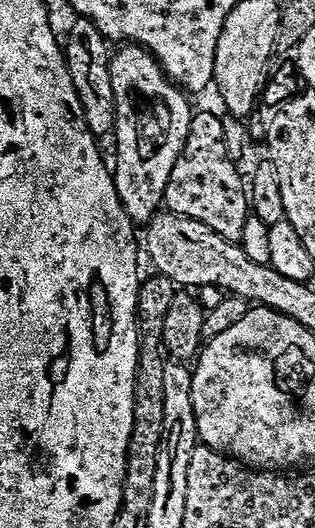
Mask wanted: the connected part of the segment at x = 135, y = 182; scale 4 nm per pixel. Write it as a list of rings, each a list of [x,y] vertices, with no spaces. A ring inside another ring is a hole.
[[[126,43],[117,53],[108,57],[109,81],[113,91],[113,127],[111,137],[117,143],[117,153],[111,160],[111,175],[113,177],[113,191],[126,217],[133,220],[144,221],[158,207],[159,196],[153,192],[153,183],[158,183],[163,172],[163,153],[159,146],[145,154],[147,144],[151,138],[155,138],[157,128],[161,128],[161,120],[167,114],[168,108],[173,106],[171,89],[175,87],[174,81],[166,76],[160,68],[152,53],[142,48],[140,44]],[[155,156],[155,160],[153,160]]]

